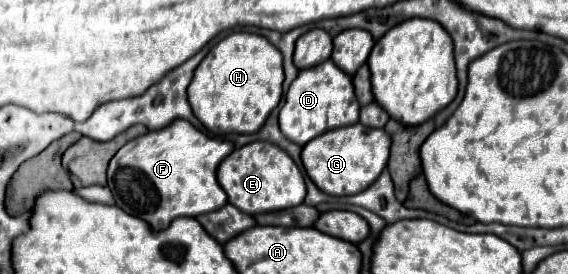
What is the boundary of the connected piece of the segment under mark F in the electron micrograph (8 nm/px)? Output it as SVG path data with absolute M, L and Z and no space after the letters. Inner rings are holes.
M174 120L168 128L162 128L160 132L148 132L126 142L114 154L108 166L108 188L114 194L116 206L120 206L124 212L132 216L146 220L154 230L164 230L174 218L198 216L212 210L220 210L228 202L226 192L220 188L216 180L216 168L232 150L232 142L210 138L186 120Z

